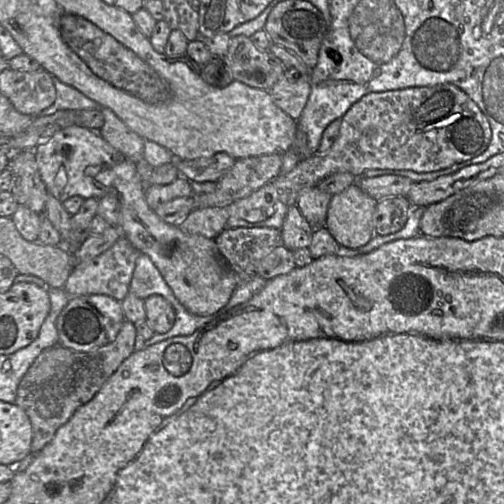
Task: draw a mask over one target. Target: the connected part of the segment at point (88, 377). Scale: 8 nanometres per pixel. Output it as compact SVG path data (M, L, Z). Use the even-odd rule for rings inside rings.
M125 320L114 341L89 352L76 352L60 344L43 350L21 379L16 402L28 415L33 439L32 454L37 454L54 437L78 408L89 402L122 362L134 351L137 331Z

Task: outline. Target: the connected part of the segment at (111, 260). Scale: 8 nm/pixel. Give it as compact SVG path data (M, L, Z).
M121 234L116 242L100 255L87 261L75 262L64 290L70 297L99 294L122 301L129 293L138 253L139 251Z

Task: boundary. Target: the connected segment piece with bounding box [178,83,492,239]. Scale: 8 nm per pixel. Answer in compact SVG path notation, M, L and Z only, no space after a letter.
M449 83L368 93L355 102L341 120L338 137L329 151L301 159L288 173L279 174L246 197L228 205L194 209L178 224L179 228L188 234L214 239L226 228L230 217L248 222L266 220L274 214L278 203L295 205L303 189L317 186L320 181L333 173L349 172L360 178L364 171L369 169L437 171L480 155L487 149L492 136L490 124L477 104L458 86Z

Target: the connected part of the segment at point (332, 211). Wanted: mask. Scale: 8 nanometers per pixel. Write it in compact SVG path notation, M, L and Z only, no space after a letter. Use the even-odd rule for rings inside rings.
M356 182L352 183L341 193L332 195L325 227L339 244L358 249L366 245L374 236L373 214L376 205L377 200L363 192Z

